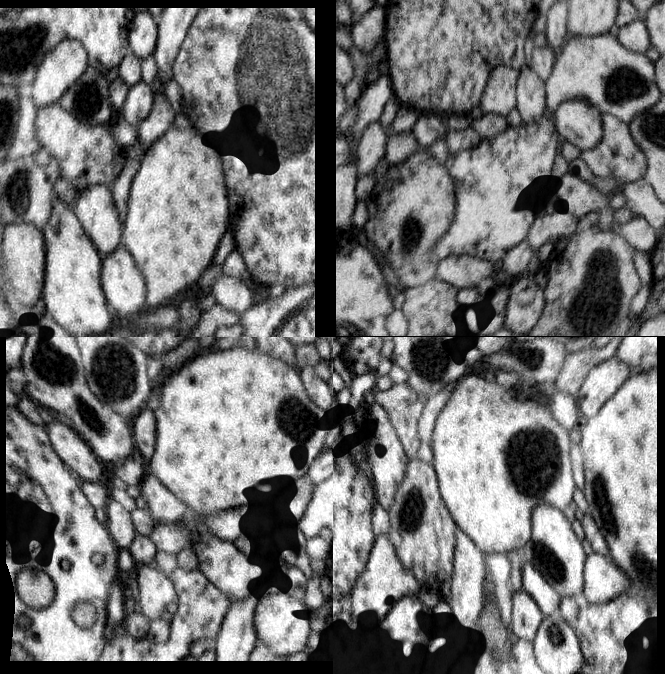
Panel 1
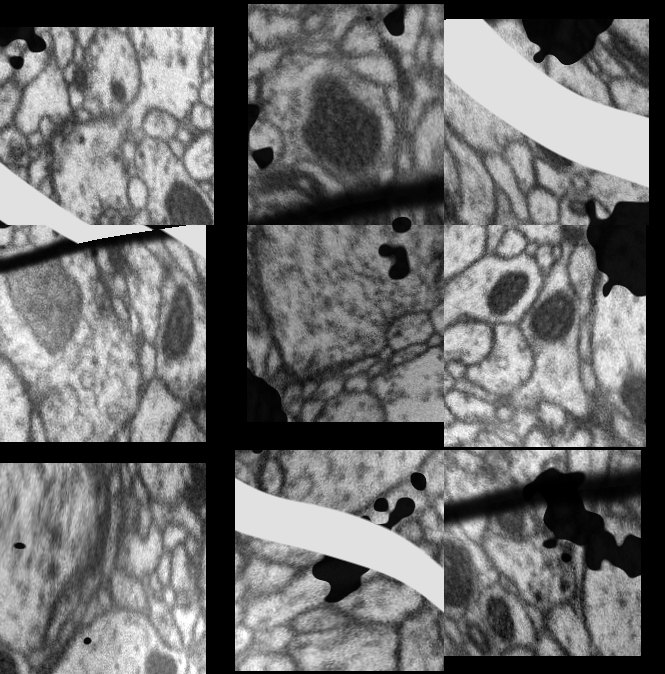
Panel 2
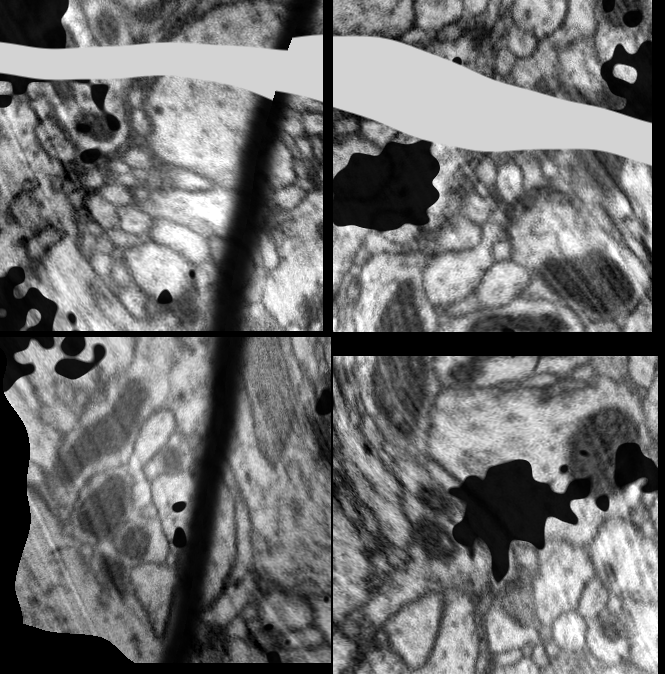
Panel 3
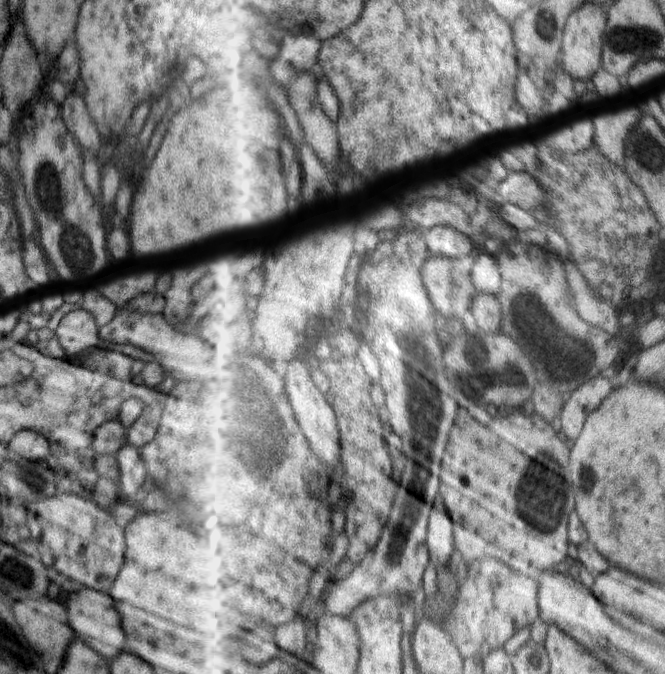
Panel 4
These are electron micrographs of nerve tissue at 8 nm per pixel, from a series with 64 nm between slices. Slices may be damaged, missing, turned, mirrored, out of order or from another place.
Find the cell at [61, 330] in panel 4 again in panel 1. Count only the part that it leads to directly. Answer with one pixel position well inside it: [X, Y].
[159, 600]

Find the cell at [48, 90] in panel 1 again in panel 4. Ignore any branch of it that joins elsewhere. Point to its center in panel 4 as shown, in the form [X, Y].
[30, 446]

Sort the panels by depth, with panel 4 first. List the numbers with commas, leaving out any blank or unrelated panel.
4, 3, 2, 1

